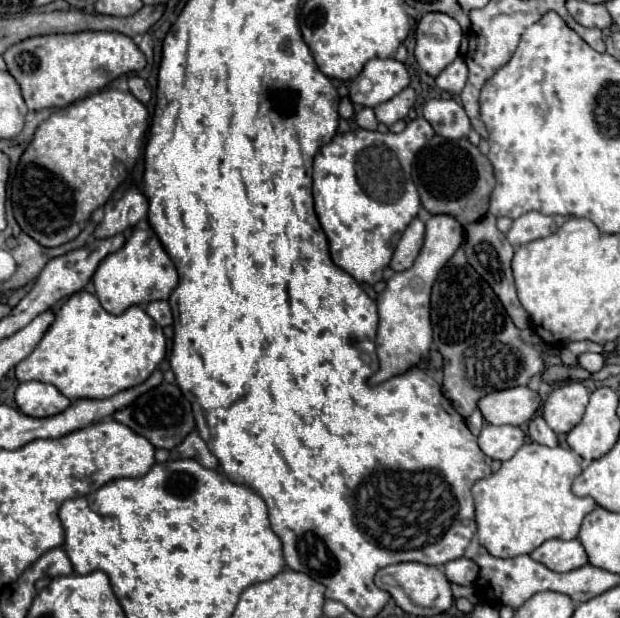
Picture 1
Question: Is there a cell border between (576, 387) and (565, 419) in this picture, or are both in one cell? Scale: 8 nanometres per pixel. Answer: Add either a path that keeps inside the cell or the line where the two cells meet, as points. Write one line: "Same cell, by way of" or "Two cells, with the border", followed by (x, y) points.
Same cell, by way of (575, 403)

